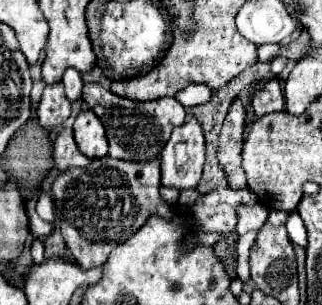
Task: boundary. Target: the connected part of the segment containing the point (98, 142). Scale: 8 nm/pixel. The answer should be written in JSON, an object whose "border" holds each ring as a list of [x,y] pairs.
{"border":[[[81,111],[77,115],[77,119],[75,119],[73,131],[75,131],[77,147],[79,147],[79,151],[83,155],[87,155],[89,159],[107,155],[105,127],[103,127],[103,123],[97,119],[97,115],[93,111]]]}

